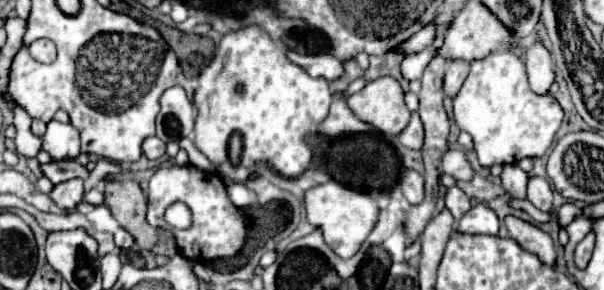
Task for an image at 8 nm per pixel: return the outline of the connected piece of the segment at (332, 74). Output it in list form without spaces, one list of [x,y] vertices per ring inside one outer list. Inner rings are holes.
[[[288,51],[288,57],[290,57],[294,63],[302,65],[302,67],[308,71],[308,75],[312,75],[312,77],[324,77],[326,81],[336,81],[338,77],[344,75],[342,63],[340,63],[336,57],[332,57],[330,53],[298,55],[298,53],[294,53],[294,51]]]

